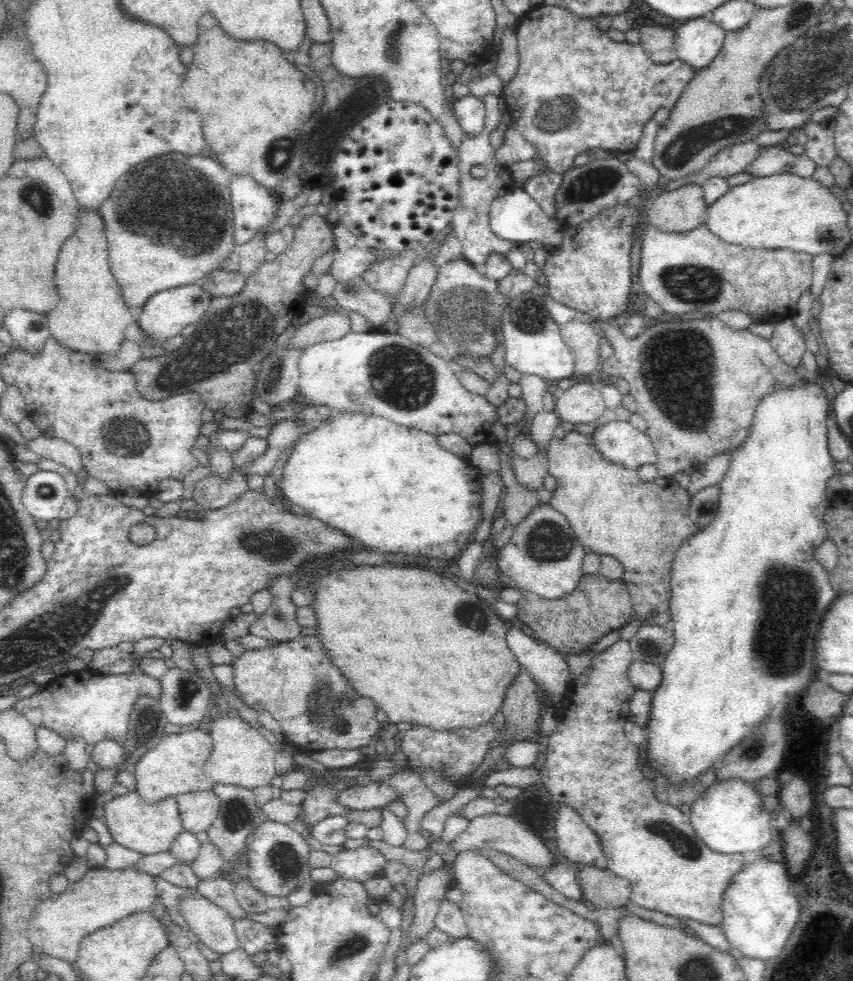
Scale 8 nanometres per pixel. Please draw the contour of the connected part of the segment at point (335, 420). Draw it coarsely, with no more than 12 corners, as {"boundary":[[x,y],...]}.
{"boundary":[[339,411],[278,491],[371,551],[455,560],[481,476],[436,435]]}

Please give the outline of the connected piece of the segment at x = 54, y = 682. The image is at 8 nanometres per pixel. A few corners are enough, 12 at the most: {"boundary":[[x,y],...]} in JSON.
{"boundary":[[89,669],[56,676],[14,708],[89,748],[126,738],[159,679]]}

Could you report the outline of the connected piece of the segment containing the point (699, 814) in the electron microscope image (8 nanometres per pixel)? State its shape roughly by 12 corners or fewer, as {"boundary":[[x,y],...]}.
{"boundary":[[717,780],[691,804],[699,840],[761,852],[773,815],[743,780]]}

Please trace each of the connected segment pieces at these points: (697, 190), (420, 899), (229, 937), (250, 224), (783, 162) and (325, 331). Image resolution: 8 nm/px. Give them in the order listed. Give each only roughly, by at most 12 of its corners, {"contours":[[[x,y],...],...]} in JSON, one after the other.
{"contours":[[[702,185],[657,195],[646,218],[660,231],[704,222]],[[446,865],[419,877],[405,927],[426,938],[449,882]],[[197,889],[178,909],[204,946],[240,946],[233,920]],[[232,176],[236,249],[273,221],[272,192]],[[781,146],[761,148],[746,167],[755,177],[813,176],[816,163]],[[335,311],[295,328],[289,344],[306,349],[350,332],[348,315]]]}

